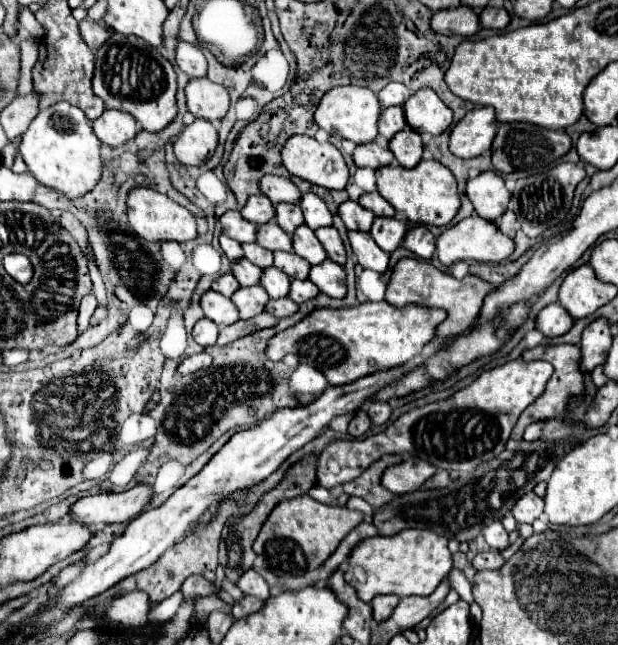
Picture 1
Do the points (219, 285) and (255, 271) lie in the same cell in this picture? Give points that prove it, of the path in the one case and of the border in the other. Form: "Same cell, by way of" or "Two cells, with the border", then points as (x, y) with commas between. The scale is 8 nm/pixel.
Two cells, with the border (231, 272), (233, 273), (233, 276), (237, 278), (239, 284), (241, 284), (242, 287)

